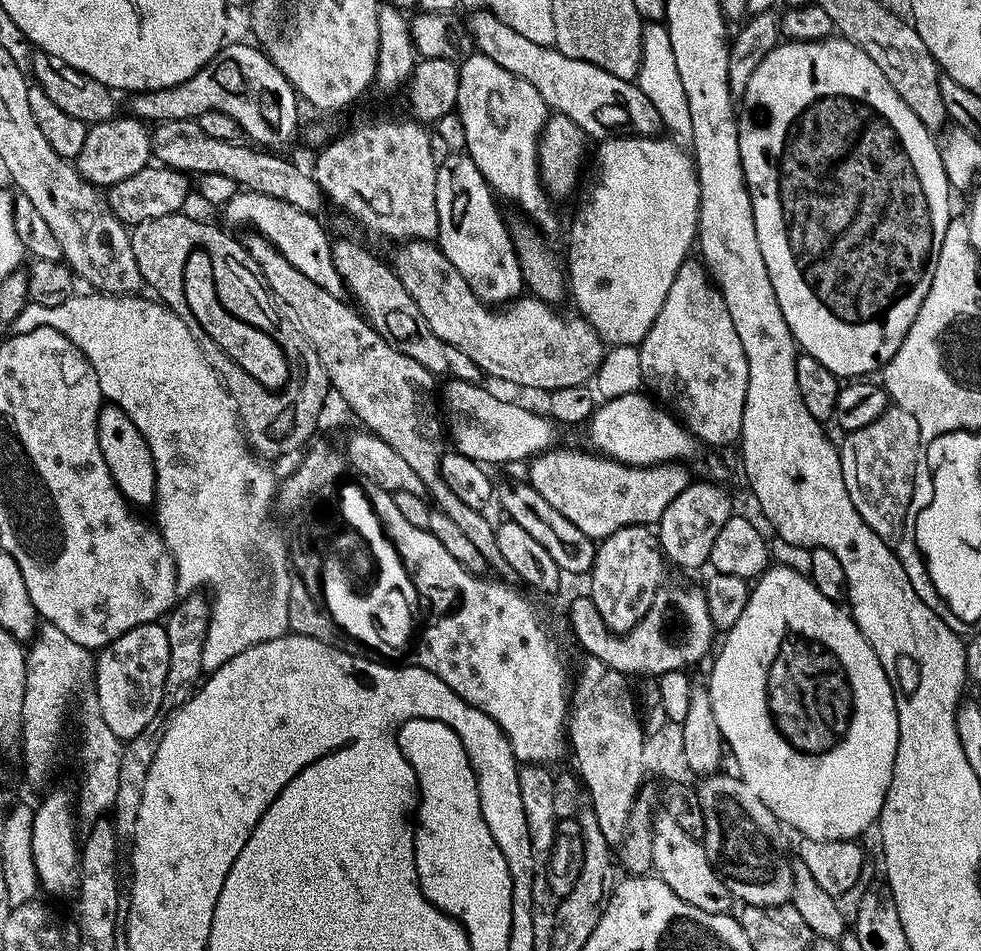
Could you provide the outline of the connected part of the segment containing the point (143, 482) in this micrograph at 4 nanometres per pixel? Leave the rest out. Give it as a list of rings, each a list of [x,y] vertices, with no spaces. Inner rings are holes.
[[[105,403],[98,414],[96,433],[104,464],[110,470],[124,499],[133,506],[151,505],[156,498],[154,458],[150,454],[150,446],[146,438],[142,438],[142,430],[134,426],[130,414],[126,414],[126,410],[122,410],[117,404]]]

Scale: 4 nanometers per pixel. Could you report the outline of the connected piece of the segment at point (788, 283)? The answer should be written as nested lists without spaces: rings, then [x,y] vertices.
[[[843,38],[777,43],[776,48],[770,50],[766,58],[762,58],[758,70],[754,70],[742,103],[744,109],[741,107],[738,112],[738,143],[744,181],[748,184],[748,193],[752,199],[758,246],[762,250],[778,306],[782,306],[782,314],[790,326],[792,337],[805,353],[813,356],[839,378],[864,378],[872,374],[868,372],[879,373],[890,362],[890,358],[898,354],[902,338],[906,338],[914,318],[918,318],[918,310],[922,310],[922,302],[930,290],[930,282],[934,282],[934,268],[946,238],[950,219],[950,185],[946,170],[943,169],[938,140],[932,137],[935,135],[921,122],[918,114],[906,106],[898,90],[886,82],[886,74],[878,70],[878,62],[874,62],[866,50]]]

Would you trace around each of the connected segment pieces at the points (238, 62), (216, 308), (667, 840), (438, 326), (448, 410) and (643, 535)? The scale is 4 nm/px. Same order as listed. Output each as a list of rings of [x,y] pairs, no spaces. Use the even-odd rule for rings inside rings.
[[[225,43],[215,58],[198,70],[186,82],[169,88],[137,92],[131,97],[127,111],[145,122],[190,120],[203,112],[221,112],[240,123],[243,135],[260,146],[268,146],[276,132],[292,132],[296,128],[298,93],[288,79],[274,66],[268,53],[255,43]],[[272,120],[272,128],[268,128]],[[260,143],[260,144],[259,144]]]
[[[199,248],[190,254],[186,261],[185,282],[186,285],[186,306],[190,306],[190,314],[198,318],[200,331],[209,336],[226,354],[226,358],[234,358],[246,374],[254,377],[254,382],[262,382],[263,385],[282,386],[289,383],[290,369],[288,367],[288,356],[284,353],[284,348],[270,334],[258,331],[254,326],[242,322],[242,318],[234,318],[222,302],[218,302],[218,293],[213,289],[214,270],[210,263],[210,254],[206,250]]]
[[[660,810],[652,817],[652,866],[659,876],[682,902],[698,906],[698,910],[707,912],[728,912],[734,897],[723,876],[712,867],[712,858],[707,847],[697,837],[686,834],[670,814]]]
[[[406,240],[397,248],[400,249],[390,257],[391,266],[396,271],[396,277],[402,282],[402,286],[406,286],[410,298],[414,298],[418,310],[422,310],[422,318],[426,318],[426,326],[430,326],[430,330],[439,340],[446,342],[450,346],[454,346],[458,350],[462,350],[462,354],[466,354],[466,358],[470,358],[470,362],[474,362],[474,366],[478,366],[485,377],[493,376],[496,380],[505,380],[506,383],[517,384],[520,388],[541,388],[541,393],[547,394],[559,388],[565,388],[566,386],[587,385],[600,369],[600,363],[604,357],[606,345],[601,340],[600,335],[584,321],[583,316],[579,314],[563,316],[562,313],[556,312],[560,310],[557,310],[553,305],[547,304],[544,300],[540,300],[537,296],[531,294],[524,294],[521,300],[513,299],[511,302],[497,308],[489,306],[475,292],[470,290],[466,278],[462,278],[462,274],[450,262],[450,258],[446,258],[446,254],[441,252],[432,240]]]
[[[451,377],[440,388],[442,420],[455,451],[486,466],[531,459],[557,440],[555,421],[518,404],[498,398],[479,383]]]
[[[643,524],[626,526],[599,541],[590,573],[590,595],[593,606],[608,629],[623,634],[646,615],[661,591],[660,575],[664,568],[666,560],[660,551],[660,541],[651,527]]]

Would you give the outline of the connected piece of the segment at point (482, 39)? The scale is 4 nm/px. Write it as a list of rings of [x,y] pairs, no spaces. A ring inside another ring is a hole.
[[[472,10],[467,14],[466,32],[474,41],[475,51],[498,62],[502,70],[510,70],[510,74],[526,78],[526,82],[542,94],[545,105],[553,113],[570,118],[587,137],[603,139],[607,135],[606,128],[610,132],[629,130],[635,135],[655,135],[661,129],[658,110],[635,81],[617,78],[590,62],[566,58],[566,54],[554,46],[530,42],[530,38],[506,26],[506,22],[492,12]]]

